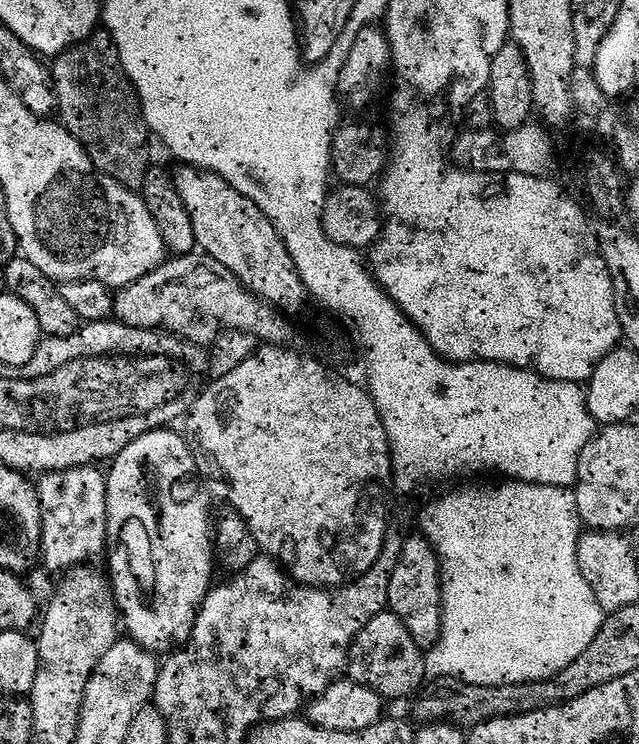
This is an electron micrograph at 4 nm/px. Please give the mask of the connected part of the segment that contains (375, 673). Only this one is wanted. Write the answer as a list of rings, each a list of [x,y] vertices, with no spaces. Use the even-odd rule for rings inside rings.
[[[385,610],[374,614],[374,618],[370,618],[366,626],[362,626],[356,639],[352,641],[346,672],[351,679],[366,685],[381,698],[411,697],[425,683],[426,656],[414,642],[414,638],[410,638],[410,630],[402,626],[400,619],[391,610]]]

